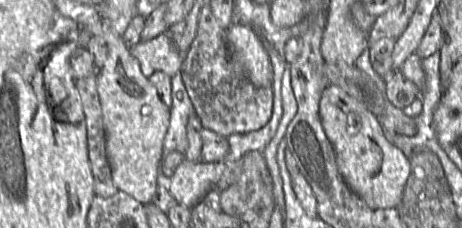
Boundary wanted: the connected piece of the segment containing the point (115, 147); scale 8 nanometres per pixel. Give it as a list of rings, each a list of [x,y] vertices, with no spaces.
[[[100,18],[95,23],[81,27],[93,36],[103,37],[108,46],[108,57],[96,75],[96,82],[106,134],[106,154],[113,182],[119,191],[143,205],[150,204],[158,185],[168,188],[168,179],[160,173],[160,163],[170,123],[170,108],[143,75],[139,61],[131,54],[122,36],[107,20]]]

